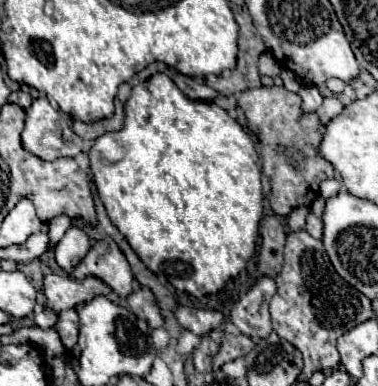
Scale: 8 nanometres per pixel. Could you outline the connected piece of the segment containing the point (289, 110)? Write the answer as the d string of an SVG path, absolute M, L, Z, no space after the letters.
M251 88L241 92L237 104L247 116L249 130L261 142L263 174L269 176L271 196L269 204L275 214L287 216L299 204L309 206L319 196L319 184L333 178L333 166L319 156L323 128L315 114L301 114L301 98L285 88Z

